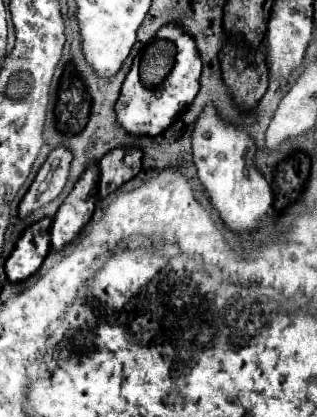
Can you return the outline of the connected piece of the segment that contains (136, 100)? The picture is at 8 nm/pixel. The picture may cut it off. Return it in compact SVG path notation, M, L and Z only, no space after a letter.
M164 26L162 30L158 30L156 36L162 40L170 40L176 46L176 60L174 60L170 74L154 90L146 90L144 84L140 82L138 62L128 72L128 76L122 84L120 98L116 102L116 126L120 126L128 136L158 136L158 134L162 134L194 102L194 98L198 94L202 62L200 62L200 54L196 50L194 40L190 36L186 36L182 32L182 28L178 28L178 26Z

